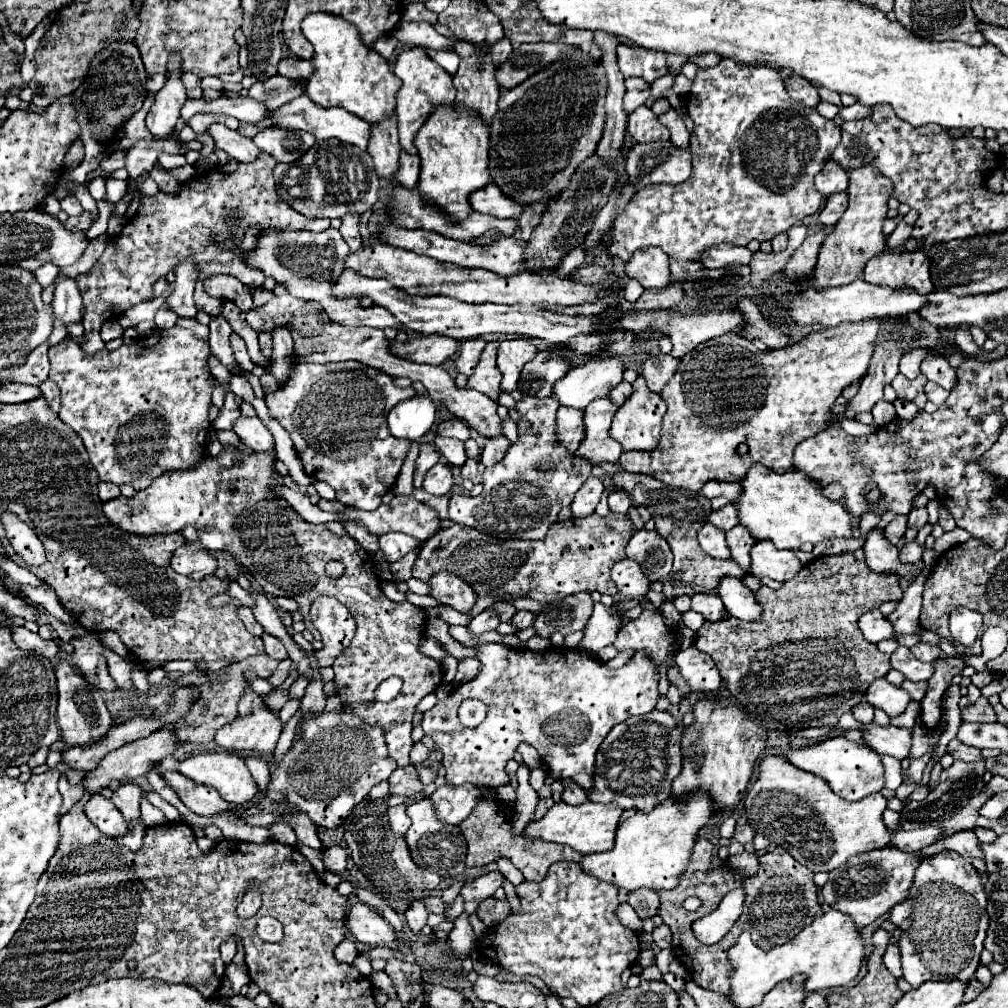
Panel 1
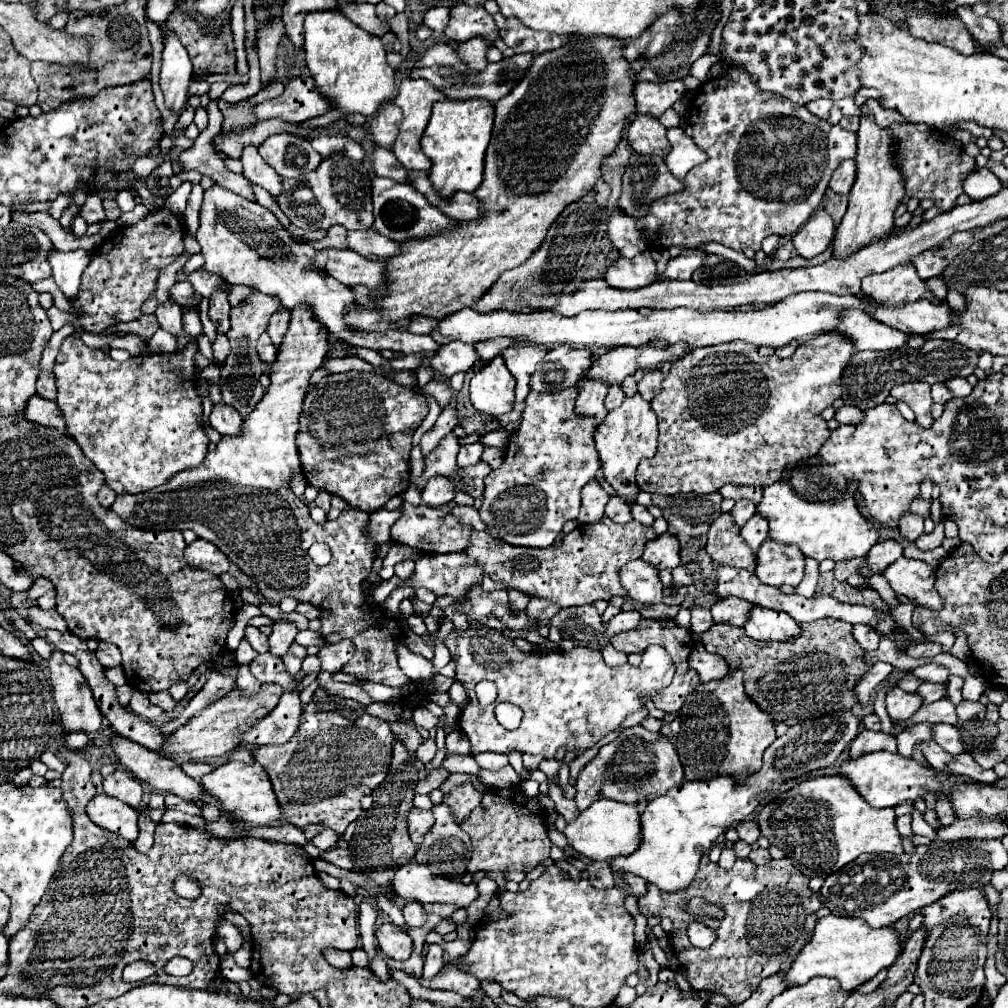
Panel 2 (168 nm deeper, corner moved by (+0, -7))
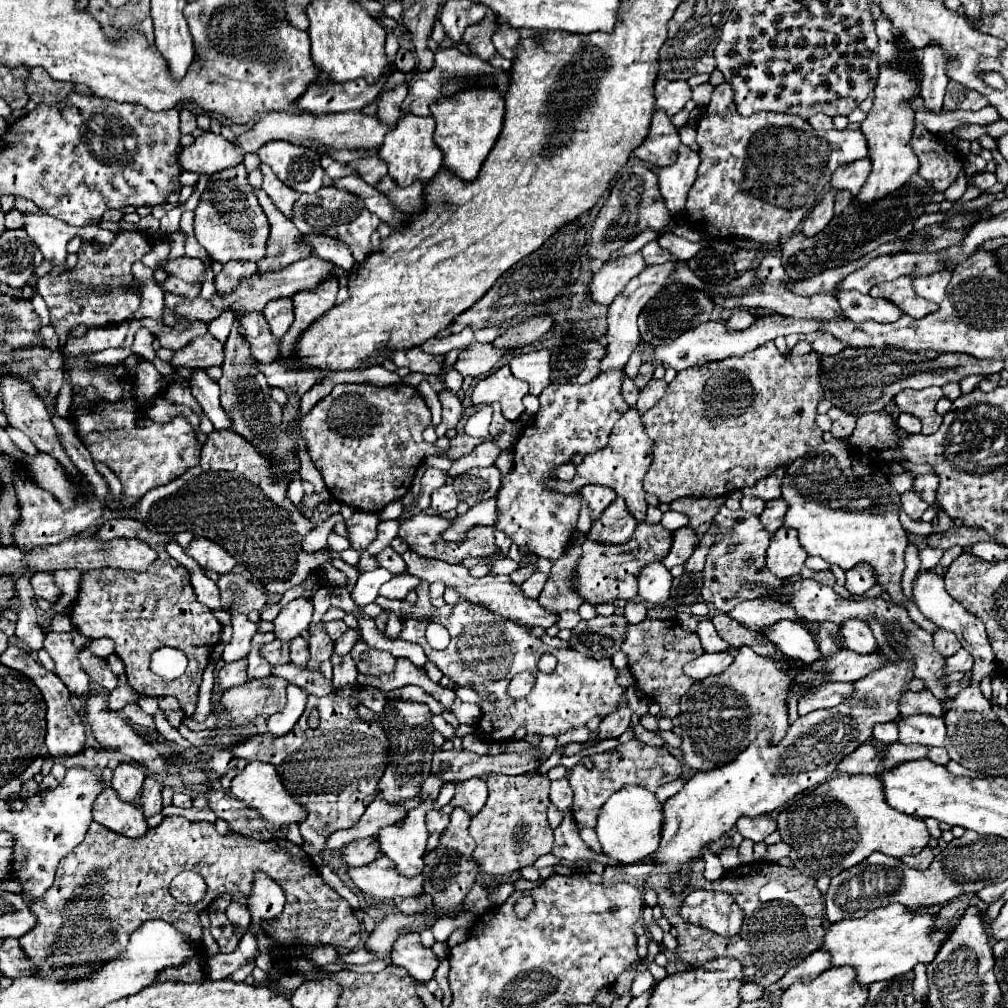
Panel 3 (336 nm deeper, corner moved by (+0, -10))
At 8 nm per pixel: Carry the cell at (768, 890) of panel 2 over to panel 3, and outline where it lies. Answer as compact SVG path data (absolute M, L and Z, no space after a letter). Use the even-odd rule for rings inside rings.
M751 863L741 865L731 873L725 873L717 881L707 881L701 873L691 873L687 887L681 893L673 893L673 873L651 875L643 889L657 893L657 905L663 917L677 929L677 957L689 963L693 969L717 957L735 957L743 965L745 983L771 987L791 967L799 965L807 955L823 945L823 917L825 897L815 887L815 879L801 875L795 867L783 867L779 863ZM693 889L715 889L729 893L743 909L745 919L741 931L735 937L719 937L707 929L695 927L679 917L679 903Z

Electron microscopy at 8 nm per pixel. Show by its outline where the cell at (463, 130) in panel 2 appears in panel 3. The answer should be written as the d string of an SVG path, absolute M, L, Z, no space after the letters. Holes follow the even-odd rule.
M463 91L447 103L433 103L431 115L437 121L435 145L443 151L443 167L463 181L475 181L481 163L489 155L503 125L505 101L497 91Z

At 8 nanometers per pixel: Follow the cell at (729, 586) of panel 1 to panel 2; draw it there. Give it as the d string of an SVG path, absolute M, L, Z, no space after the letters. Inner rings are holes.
M759 606L751 610L749 620L745 624L745 632L753 640L775 640L775 642L801 636L799 624L791 616L787 616L787 612L777 612Z

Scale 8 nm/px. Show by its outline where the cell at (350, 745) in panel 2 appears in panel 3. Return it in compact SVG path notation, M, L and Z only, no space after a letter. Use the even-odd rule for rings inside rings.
M359 687L357 691L353 691L357 695L341 695L341 693L329 693L325 697L313 697L309 695L309 703L307 703L307 711L305 715L317 707L321 711L321 725L317 729L309 729L303 721L297 723L287 735L273 739L271 735L255 735L249 737L237 745L231 747L231 751L245 761L269 761L275 765L275 769L279 771L279 777L283 781L283 785L287 787L287 791L291 793L291 797L307 811L307 819L299 823L301 827L301 835L303 835L303 849L309 853L309 857L313 859L313 863L317 867L325 865L323 859L323 845L325 839L337 831L337 829L349 829L353 827L361 815L363 815L363 799L369 793L377 793L377 783L385 771L387 765L387 753L389 753L389 741L387 737L381 733L381 721L361 721L355 713L357 705L367 705L371 711L375 711L377 715L377 689L373 687Z

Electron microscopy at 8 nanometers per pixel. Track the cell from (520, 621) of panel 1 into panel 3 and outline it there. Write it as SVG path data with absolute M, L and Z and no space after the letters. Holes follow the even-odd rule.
M579 533L577 543L567 549L565 559L555 561L551 567L551 575L539 595L539 605L553 611L553 613L563 613L563 611L577 611L579 605L583 603L583 599L573 591L571 587L571 579L573 579L573 569L577 565L577 559L581 555L579 545L583 543L585 535Z

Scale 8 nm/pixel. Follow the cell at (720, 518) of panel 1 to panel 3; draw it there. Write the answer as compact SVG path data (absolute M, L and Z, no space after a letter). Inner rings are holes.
M743 497L741 499L741 509L747 513L753 513L753 515L761 515L763 505L765 505L763 499L755 499L755 497Z

